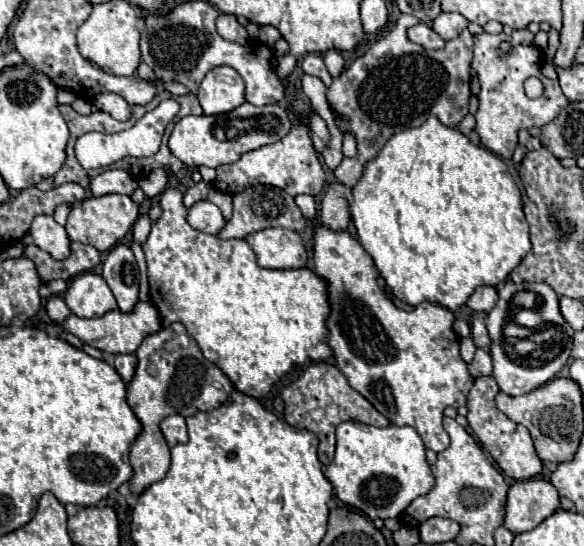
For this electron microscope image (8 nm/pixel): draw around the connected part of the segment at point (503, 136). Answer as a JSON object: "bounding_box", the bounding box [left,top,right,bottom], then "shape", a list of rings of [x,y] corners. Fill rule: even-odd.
{"bounding_box":[472,32,568,160],"shape":[[[500,32],[500,34],[476,34],[474,36],[474,60],[472,60],[472,68],[478,74],[480,80],[480,94],[478,94],[478,112],[476,112],[476,132],[480,136],[480,142],[484,148],[492,150],[494,154],[502,156],[504,160],[508,160],[518,144],[518,130],[520,128],[530,128],[530,126],[544,126],[550,120],[554,120],[554,116],[558,116],[558,112],[568,104],[566,96],[562,96],[562,90],[558,88],[556,80],[548,80],[540,74],[540,64],[542,64],[542,52],[538,46],[522,46],[516,44],[512,46],[512,54],[506,58],[498,54],[498,42],[502,40],[510,40],[508,34]],[[536,76],[542,84],[544,84],[544,94],[536,100],[526,98],[522,84],[526,78]]]}

